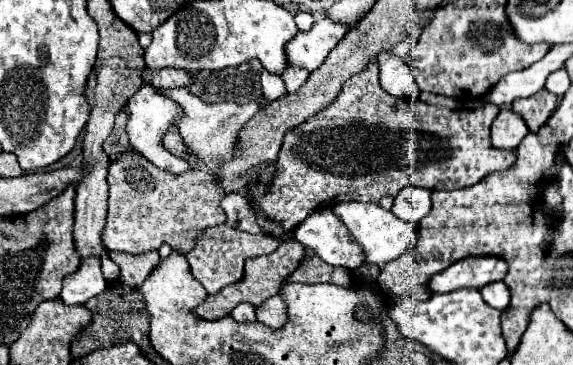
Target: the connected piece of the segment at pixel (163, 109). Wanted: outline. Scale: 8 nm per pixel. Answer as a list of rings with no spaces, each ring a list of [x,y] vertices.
[[[144,83],[140,91],[132,99],[128,99],[128,109],[130,109],[128,125],[126,125],[128,137],[130,137],[130,141],[134,145],[134,149],[140,155],[144,155],[148,161],[152,161],[156,167],[160,167],[160,169],[164,169],[168,173],[176,173],[176,175],[186,173],[190,169],[190,165],[184,159],[172,155],[170,151],[166,151],[162,147],[162,135],[176,123],[176,117],[180,115],[178,107],[170,99],[162,97],[155,88],[148,87],[152,86]]]

